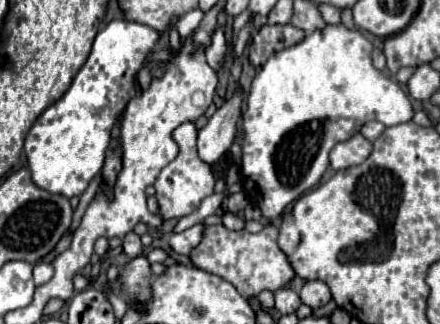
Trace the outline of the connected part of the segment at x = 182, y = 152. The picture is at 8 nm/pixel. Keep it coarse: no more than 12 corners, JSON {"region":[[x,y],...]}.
{"region":[[193,123],[175,129],[179,155],[155,181],[163,219],[181,219],[213,195]]}

